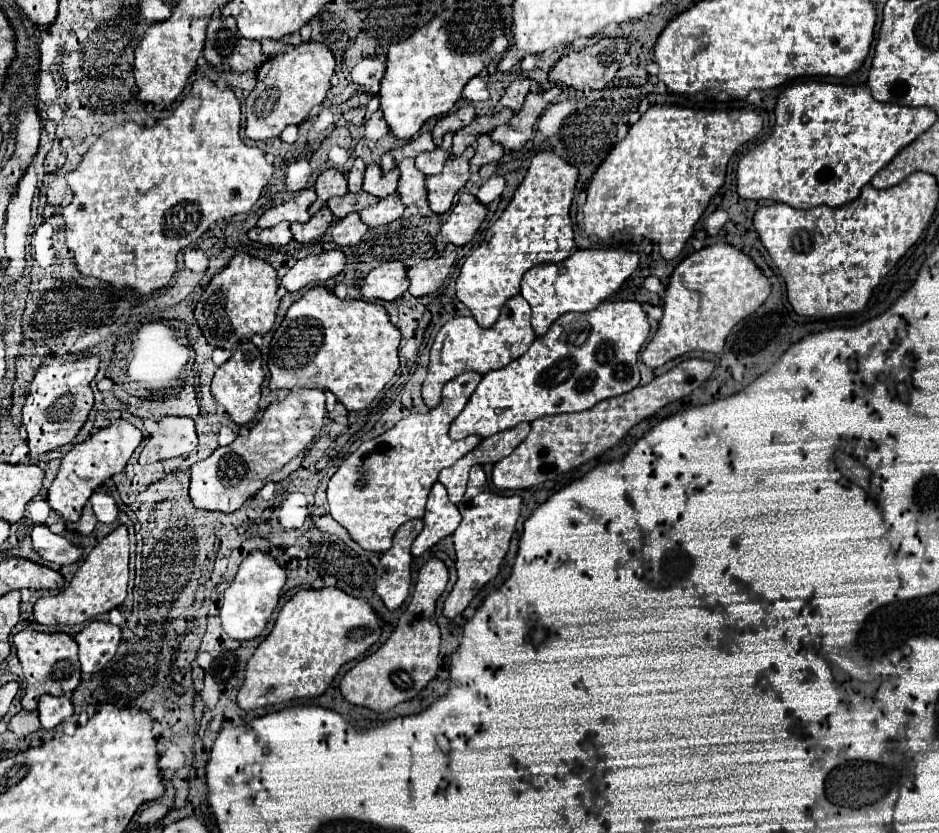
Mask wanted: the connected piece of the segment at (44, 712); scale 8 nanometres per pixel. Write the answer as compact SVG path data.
M42 696L38 702L38 714L40 714L40 724L42 728L56 728L60 722L70 718L74 712L70 698L62 696Z

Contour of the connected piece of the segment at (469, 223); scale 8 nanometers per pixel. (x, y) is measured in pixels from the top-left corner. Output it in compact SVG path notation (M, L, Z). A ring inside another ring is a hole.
M460 194L450 218L442 224L440 234L454 246L464 246L474 238L484 218L486 206L480 204L472 194Z

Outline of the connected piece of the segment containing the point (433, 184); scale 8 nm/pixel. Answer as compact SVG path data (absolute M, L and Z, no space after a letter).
M466 148L462 156L450 156L446 166L440 174L426 178L428 202L436 214L444 214L452 202L456 192L468 182L470 178L470 158L474 156L474 148Z

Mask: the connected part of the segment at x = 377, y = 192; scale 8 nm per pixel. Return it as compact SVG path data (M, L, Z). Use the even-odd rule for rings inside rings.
M370 164L366 168L366 176L364 176L364 190L368 194L374 194L378 198L390 196L396 192L396 184L398 184L398 168L390 170L390 172L382 172L380 166Z

